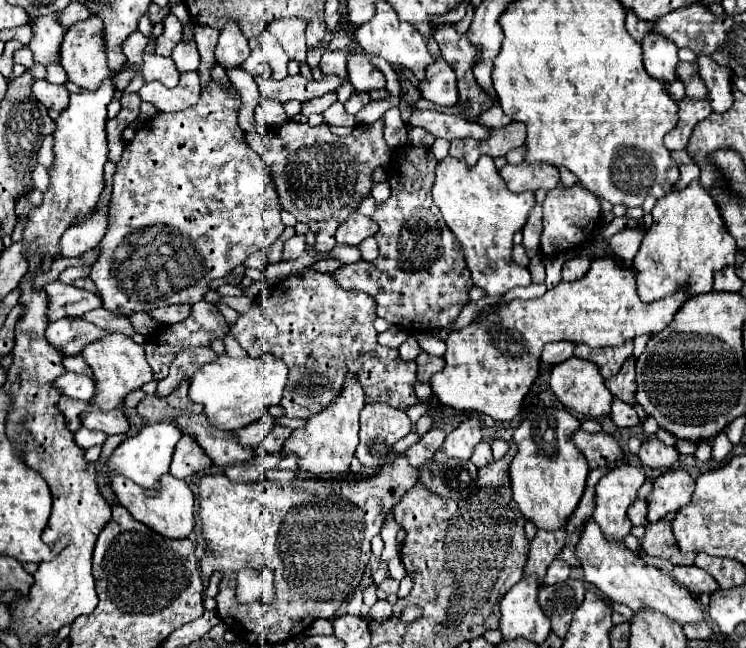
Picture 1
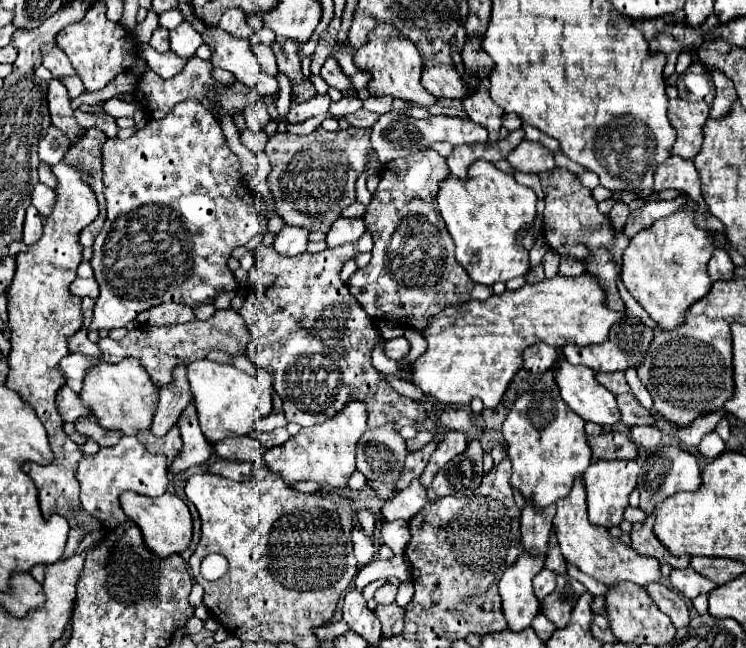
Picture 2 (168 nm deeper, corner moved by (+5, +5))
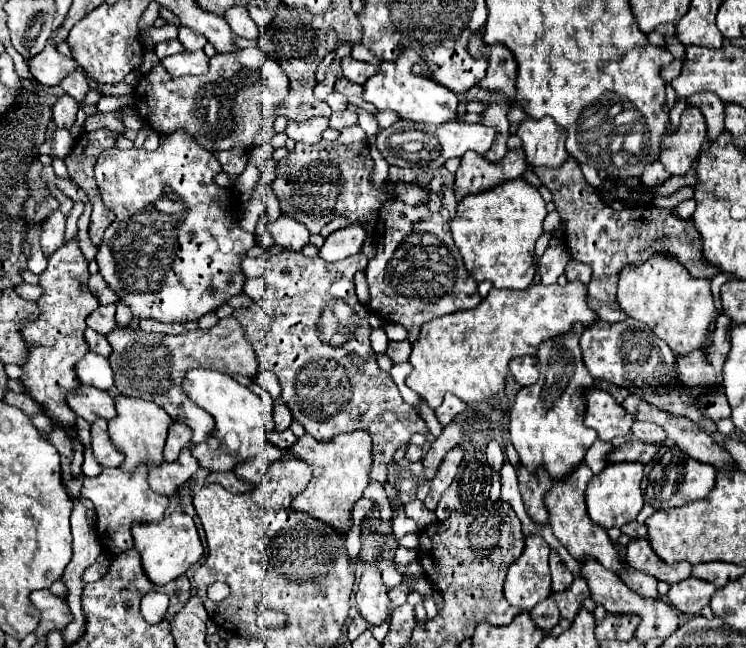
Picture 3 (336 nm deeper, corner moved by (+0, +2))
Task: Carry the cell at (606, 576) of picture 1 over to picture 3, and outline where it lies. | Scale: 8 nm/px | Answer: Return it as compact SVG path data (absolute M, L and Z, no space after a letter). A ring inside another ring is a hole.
M580 463L578 469L574 469L572 473L568 473L568 477L562 477L560 481L552 481L552 489L544 495L544 505L548 509L548 517L550 517L550 525L554 535L558 537L558 541L568 549L568 553L582 561L586 555L598 559L606 569L612 571L622 571L624 563L618 559L618 551L612 545L612 541L608 539L606 529L602 529L600 525L596 525L586 511L586 501L584 501L584 491L588 481L592 479L592 471L590 467L586 467L586 463Z

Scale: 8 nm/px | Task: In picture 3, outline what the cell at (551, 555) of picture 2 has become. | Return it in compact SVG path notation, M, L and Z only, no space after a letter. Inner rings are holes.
M552 551L550 553L550 569L552 569L552 589L554 591L564 591L568 585L572 585L574 575L568 571L568 567L560 561L560 557Z

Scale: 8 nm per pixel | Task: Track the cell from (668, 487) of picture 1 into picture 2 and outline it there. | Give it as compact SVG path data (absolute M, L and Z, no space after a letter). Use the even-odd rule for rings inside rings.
M659 446L655 448L657 452L653 452L651 456L647 456L647 460L641 466L639 472L639 484L637 490L641 494L639 500L639 508L645 510L647 514L653 514L655 506L661 504L665 498L681 492L681 490L697 490L697 486L701 484L701 470L697 464L697 458L693 454L689 454L687 450L681 450L679 446Z

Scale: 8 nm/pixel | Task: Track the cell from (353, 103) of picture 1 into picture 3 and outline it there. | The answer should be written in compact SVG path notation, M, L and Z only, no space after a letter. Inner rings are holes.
M338 111L338 113L332 113L330 117L330 127L332 129L344 129L344 127L352 127L358 123L358 115L354 111Z

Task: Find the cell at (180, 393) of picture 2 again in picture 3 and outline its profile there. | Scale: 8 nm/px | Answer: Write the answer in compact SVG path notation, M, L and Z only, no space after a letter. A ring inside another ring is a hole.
M172 423L168 429L168 441L166 441L166 449L164 449L166 461L176 461L180 451L190 445L192 445L192 431L186 425Z

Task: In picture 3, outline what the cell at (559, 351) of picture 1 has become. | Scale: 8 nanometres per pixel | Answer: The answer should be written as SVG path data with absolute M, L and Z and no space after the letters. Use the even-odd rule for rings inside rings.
M530 355L512 359L508 367L510 367L510 373L512 373L514 381L518 385L522 385L522 387L532 385L536 381L536 377L538 377L538 373L536 373L536 359L530 357Z

